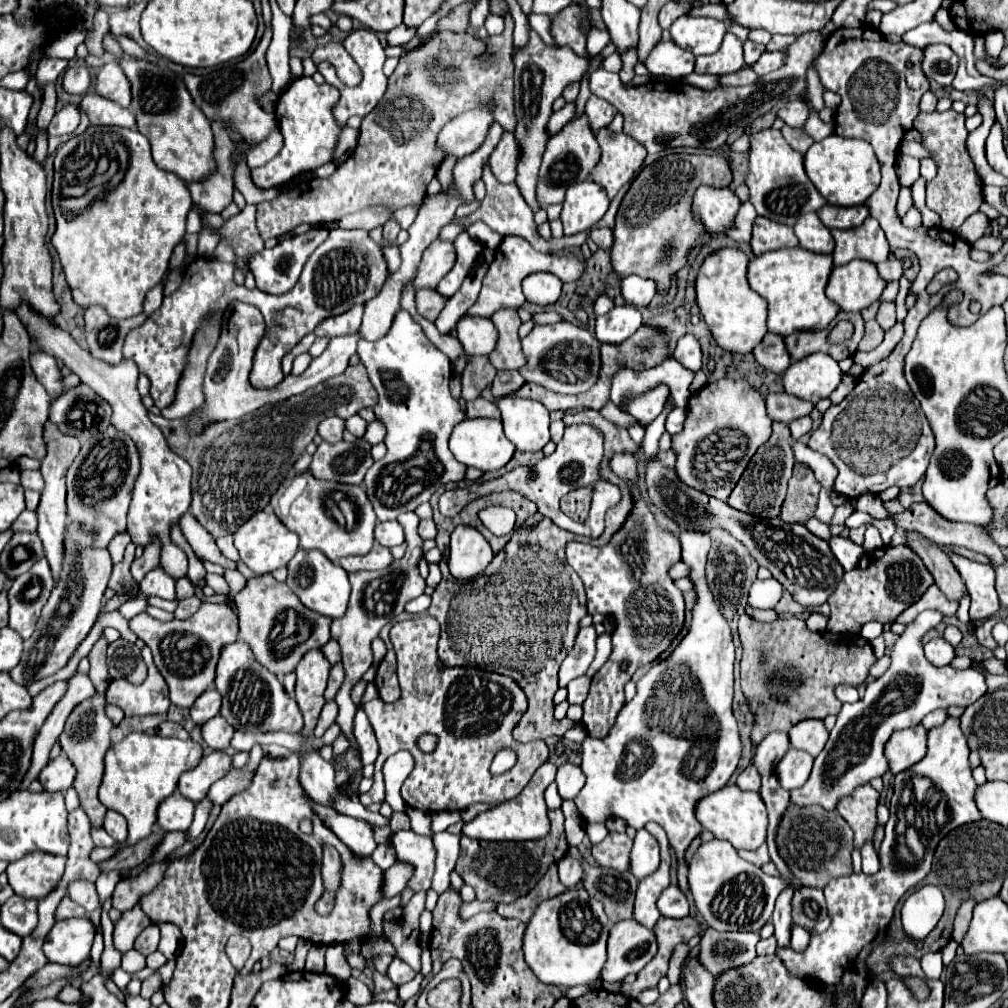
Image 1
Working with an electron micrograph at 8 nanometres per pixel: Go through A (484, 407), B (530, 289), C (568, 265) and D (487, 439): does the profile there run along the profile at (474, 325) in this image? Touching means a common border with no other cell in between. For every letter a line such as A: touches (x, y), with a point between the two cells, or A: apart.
A: apart
B: apart
C: touches (478, 316)
D: apart

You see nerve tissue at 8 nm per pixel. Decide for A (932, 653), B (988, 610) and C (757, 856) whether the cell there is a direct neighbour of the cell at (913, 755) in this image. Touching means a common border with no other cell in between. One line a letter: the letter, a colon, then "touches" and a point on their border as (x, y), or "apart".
A: apart
B: apart
C: apart

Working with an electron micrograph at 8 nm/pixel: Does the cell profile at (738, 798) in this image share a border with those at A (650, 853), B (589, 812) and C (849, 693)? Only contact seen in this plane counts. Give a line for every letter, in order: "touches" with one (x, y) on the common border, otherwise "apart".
A: apart
B: touches (699, 800)
C: apart

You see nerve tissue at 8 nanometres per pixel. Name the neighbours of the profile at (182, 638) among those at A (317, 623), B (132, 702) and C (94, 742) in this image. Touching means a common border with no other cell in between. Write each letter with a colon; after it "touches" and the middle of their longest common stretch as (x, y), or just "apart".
A: touches (238, 624)
B: touches (159, 672)
C: touches (132, 630)

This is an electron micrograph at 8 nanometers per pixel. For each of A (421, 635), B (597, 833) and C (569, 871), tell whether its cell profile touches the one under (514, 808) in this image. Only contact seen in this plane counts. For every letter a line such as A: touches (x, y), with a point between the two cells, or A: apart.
A: touches (523, 787)
B: apart
C: apart

